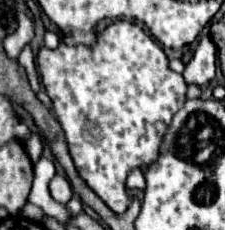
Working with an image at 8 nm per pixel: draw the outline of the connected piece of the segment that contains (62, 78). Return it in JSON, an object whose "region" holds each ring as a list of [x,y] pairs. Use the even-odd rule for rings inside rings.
{"region":[[[119,20],[107,26],[93,48],[87,46],[65,46],[59,44],[57,50],[39,50],[39,74],[47,96],[53,104],[53,114],[63,128],[69,154],[75,162],[79,176],[89,184],[89,188],[117,214],[125,212],[129,206],[129,196],[125,188],[127,174],[139,166],[147,168],[159,154],[159,144],[171,124],[171,118],[185,104],[187,84],[181,74],[169,70],[169,58],[163,48],[153,42],[153,38],[139,26]]]}

